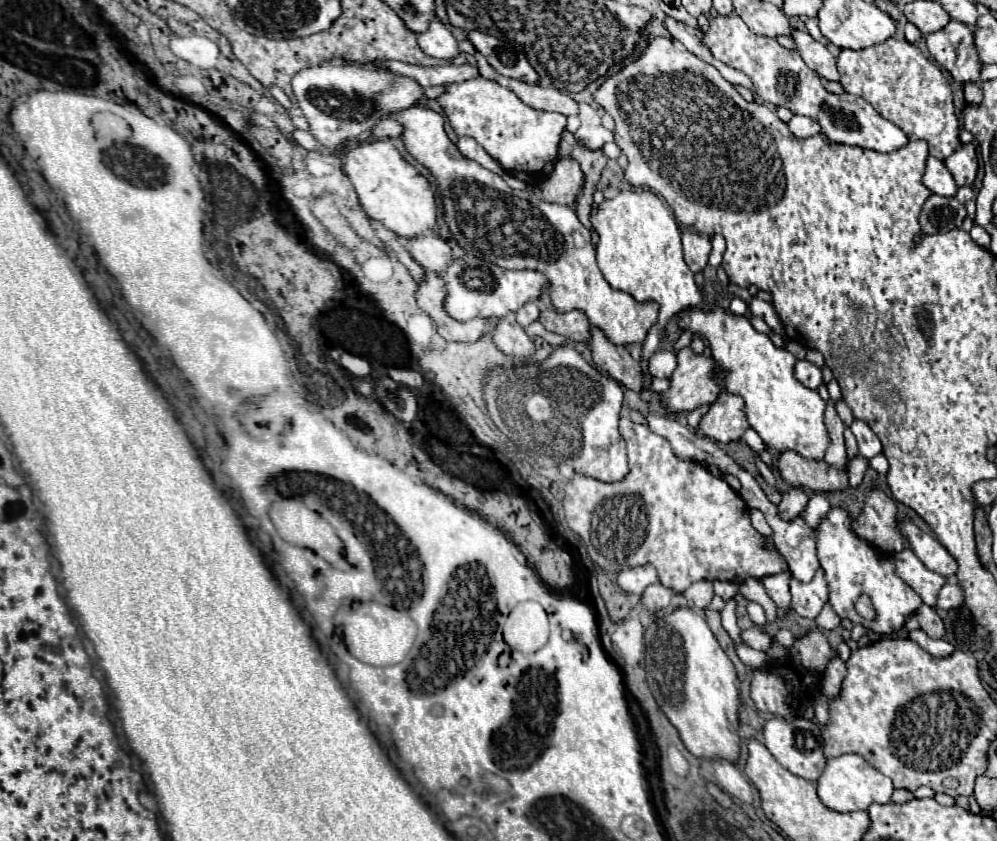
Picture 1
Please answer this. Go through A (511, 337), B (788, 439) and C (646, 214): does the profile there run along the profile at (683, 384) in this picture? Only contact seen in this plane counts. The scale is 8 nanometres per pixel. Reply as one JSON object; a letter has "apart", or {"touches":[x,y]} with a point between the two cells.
{"A":"apart","B":{"touches":[724,369]},"C":"apart"}

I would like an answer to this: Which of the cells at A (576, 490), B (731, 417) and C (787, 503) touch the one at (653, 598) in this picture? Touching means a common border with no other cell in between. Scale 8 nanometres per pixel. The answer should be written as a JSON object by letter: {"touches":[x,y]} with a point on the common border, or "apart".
{"A":{"touches":[668,587]},"B":"apart","C":"apart"}

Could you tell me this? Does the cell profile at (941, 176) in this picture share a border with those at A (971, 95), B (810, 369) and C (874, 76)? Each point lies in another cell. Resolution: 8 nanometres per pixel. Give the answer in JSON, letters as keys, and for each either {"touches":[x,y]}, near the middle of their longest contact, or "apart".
{"A":"apart","B":"apart","C":{"touches":[936,157]}}

